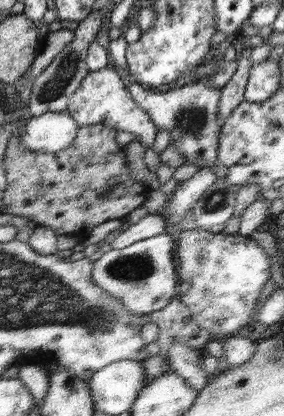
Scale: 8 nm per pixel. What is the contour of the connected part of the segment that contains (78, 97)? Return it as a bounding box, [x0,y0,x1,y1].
[67,65,158,148]

